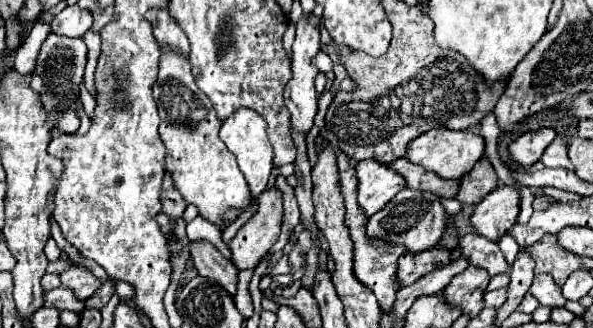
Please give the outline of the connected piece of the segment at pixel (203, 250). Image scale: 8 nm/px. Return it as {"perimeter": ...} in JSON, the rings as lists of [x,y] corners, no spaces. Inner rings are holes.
{"perimeter":[[[207,240],[189,242],[189,250],[191,250],[191,262],[197,268],[197,274],[217,280],[231,296],[235,296],[237,268],[231,262],[227,262],[219,254],[219,250]]]}

